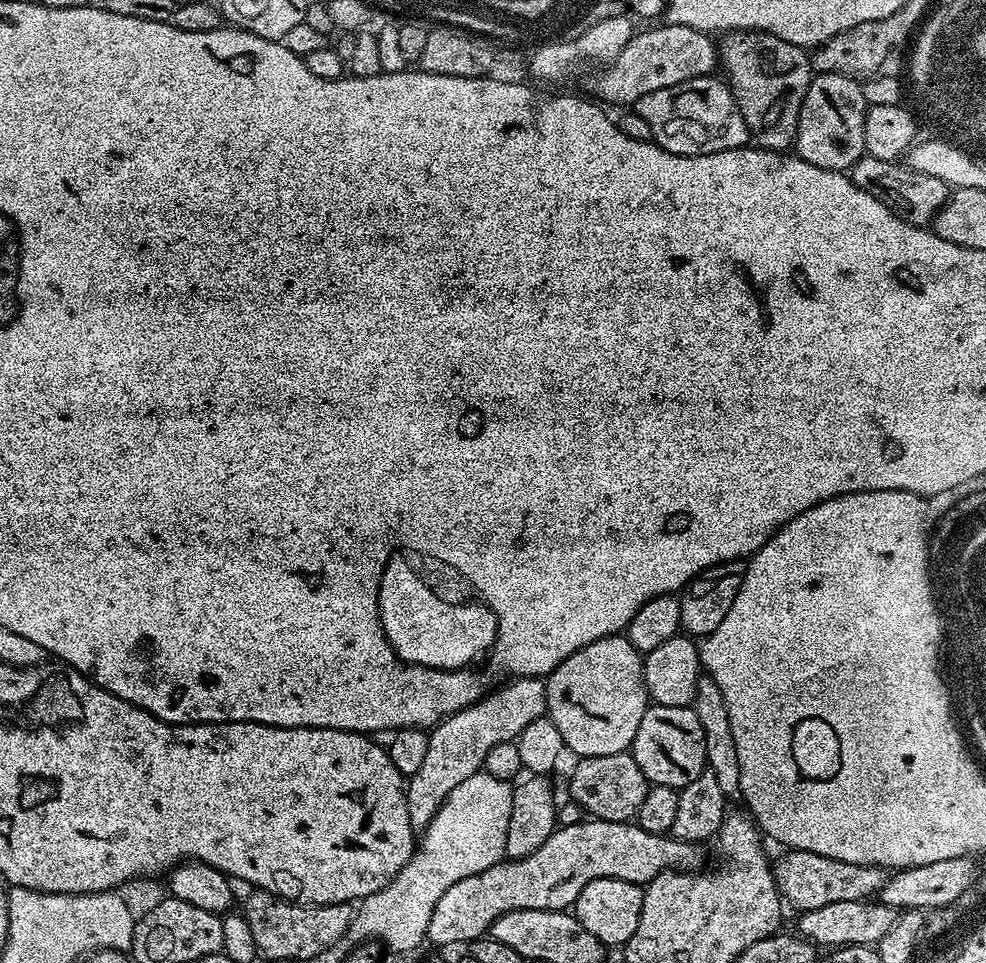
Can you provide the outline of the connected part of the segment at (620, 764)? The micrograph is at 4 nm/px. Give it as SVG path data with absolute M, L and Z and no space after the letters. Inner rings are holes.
M618 754L581 757L570 776L571 798L584 808L593 819L604 821L631 821L649 790L649 782L639 769L632 754Z

